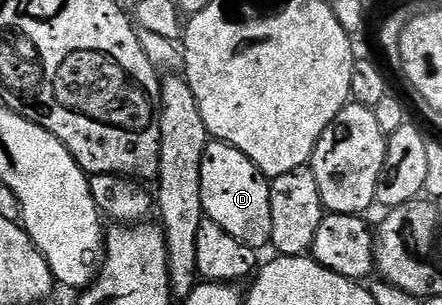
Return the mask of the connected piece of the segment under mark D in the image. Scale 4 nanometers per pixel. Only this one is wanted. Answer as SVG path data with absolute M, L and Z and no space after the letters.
M213 139L202 154L202 206L205 217L222 226L226 234L238 238L238 242L248 244L257 250L263 250L264 247L267 249L271 245L269 177L260 172L258 166L254 166L254 162L250 162L250 158L242 154L242 150L225 144L223 140Z

